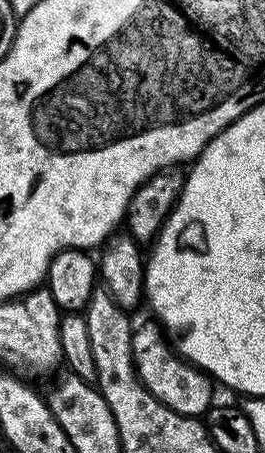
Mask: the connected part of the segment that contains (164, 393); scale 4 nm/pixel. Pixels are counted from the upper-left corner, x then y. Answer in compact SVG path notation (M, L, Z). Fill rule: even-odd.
M149 320L133 329L132 355L142 384L159 402L166 404L174 412L185 416L200 416L213 405L213 379L180 357L166 337L165 331L155 321Z

